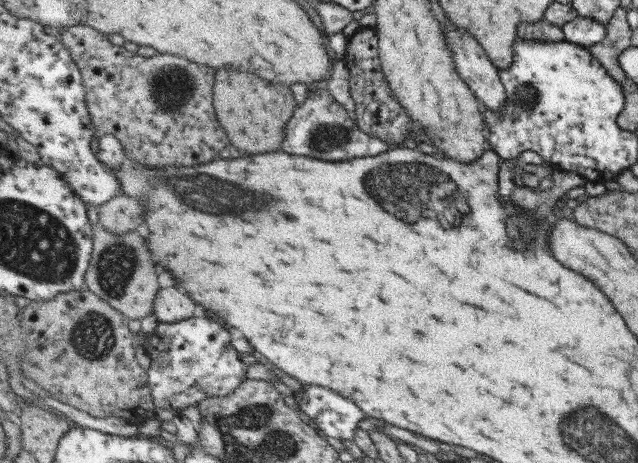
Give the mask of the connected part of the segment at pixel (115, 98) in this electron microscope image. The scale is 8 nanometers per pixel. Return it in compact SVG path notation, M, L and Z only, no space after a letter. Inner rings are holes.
M86 24L64 28L60 39L72 53L83 79L85 79L86 101L97 135L110 134L123 143L126 156L135 164L165 169L170 166L187 168L215 159L227 145L227 131L221 127L213 107L213 79L215 69L199 67L185 57L157 55L143 57L127 51L109 41L109 34Z

